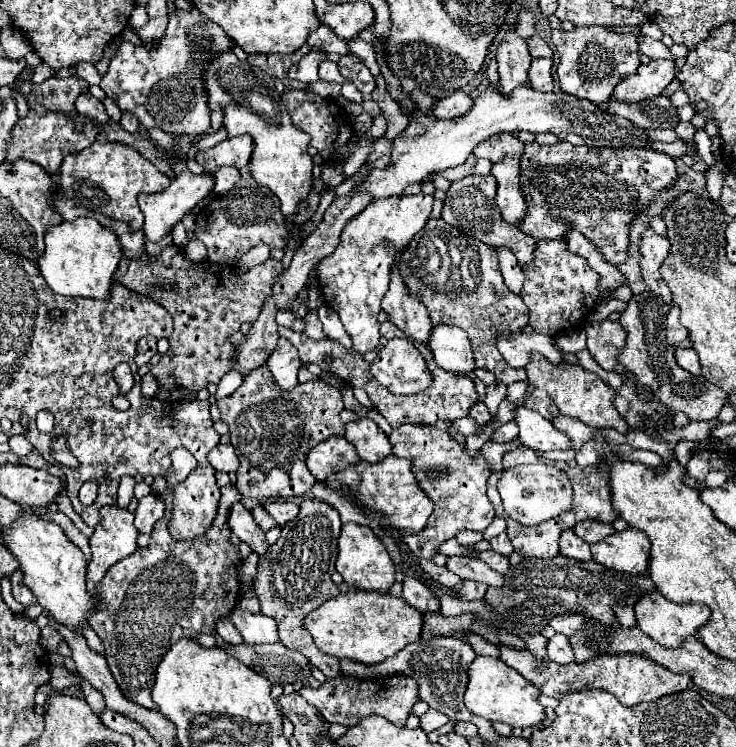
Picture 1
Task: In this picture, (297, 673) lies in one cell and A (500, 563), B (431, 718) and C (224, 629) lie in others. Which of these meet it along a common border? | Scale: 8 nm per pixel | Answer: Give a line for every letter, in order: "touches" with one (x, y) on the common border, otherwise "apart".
A: apart
B: apart
C: touches (235, 644)

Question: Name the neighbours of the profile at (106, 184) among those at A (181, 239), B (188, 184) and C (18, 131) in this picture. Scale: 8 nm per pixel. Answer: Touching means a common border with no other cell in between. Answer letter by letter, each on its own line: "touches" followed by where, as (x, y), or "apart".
A: apart
B: touches (148, 193)
C: touches (74, 154)

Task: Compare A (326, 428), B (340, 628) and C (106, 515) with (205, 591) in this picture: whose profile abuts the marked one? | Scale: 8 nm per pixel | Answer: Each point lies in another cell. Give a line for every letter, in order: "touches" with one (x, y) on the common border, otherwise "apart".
A: touches (238, 490)
B: apart
C: touches (109, 569)

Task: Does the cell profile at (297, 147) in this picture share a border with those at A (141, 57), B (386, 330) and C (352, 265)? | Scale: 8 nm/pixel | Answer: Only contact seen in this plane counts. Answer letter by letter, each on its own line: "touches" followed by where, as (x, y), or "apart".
A: touches (204, 78)
B: apart
C: apart

